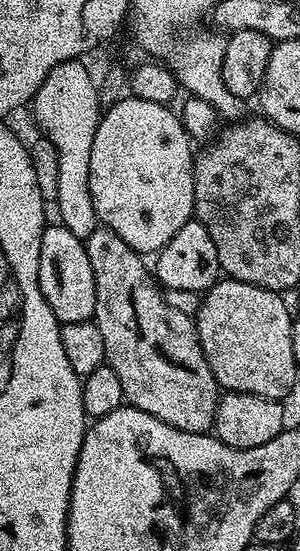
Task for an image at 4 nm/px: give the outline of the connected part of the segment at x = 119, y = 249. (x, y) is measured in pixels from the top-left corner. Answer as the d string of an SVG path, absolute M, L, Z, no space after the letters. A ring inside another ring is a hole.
M99 226L95 232L86 237L86 249L88 250L88 262L92 262L92 274L96 278L96 310L94 311L93 322L100 330L100 335L104 338L104 354L106 363L112 370L116 370L116 378L120 378L120 386L124 386L126 395L125 403L132 408L144 410L144 414L152 414L152 418L160 418L160 422L168 422L168 426L176 426L176 430L188 430L189 432L209 433L214 426L214 415L218 409L218 397L220 389L212 370L208 366L208 358L204 358L204 350L198 341L198 330L195 321L188 314L180 314L180 310L168 306L163 289L156 283L148 264L145 264L143 257L124 242L113 230L105 226Z

